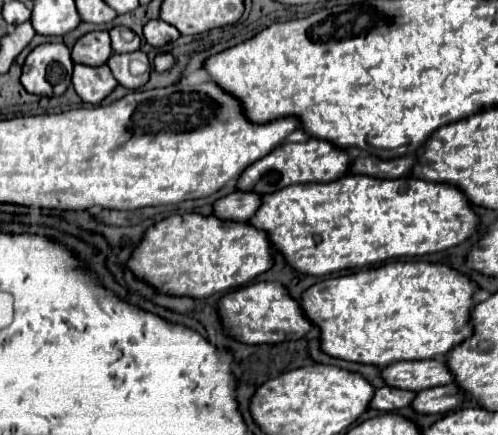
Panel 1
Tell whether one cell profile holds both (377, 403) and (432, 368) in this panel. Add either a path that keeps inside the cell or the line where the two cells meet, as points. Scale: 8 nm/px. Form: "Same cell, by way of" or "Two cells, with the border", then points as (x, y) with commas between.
Two cells, with the border (387, 384), (391, 386), (391, 388), (400, 388), (418, 392)

